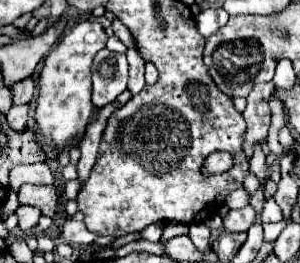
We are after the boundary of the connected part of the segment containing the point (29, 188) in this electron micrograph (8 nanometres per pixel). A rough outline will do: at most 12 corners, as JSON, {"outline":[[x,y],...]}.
{"outline":[[22,185],[20,205],[32,205],[42,215],[54,217],[58,195],[56,187]]}

